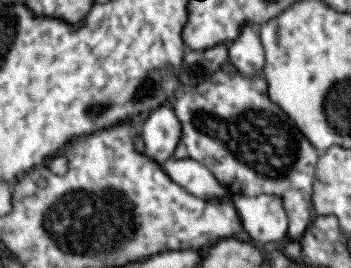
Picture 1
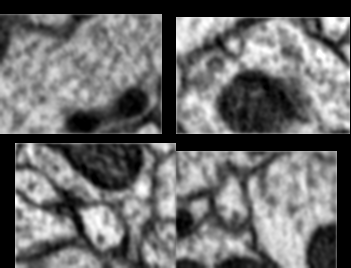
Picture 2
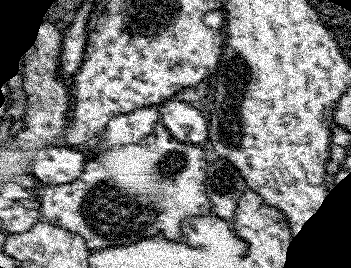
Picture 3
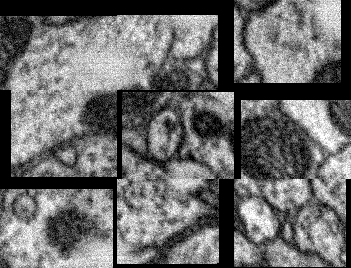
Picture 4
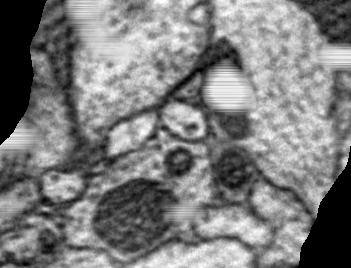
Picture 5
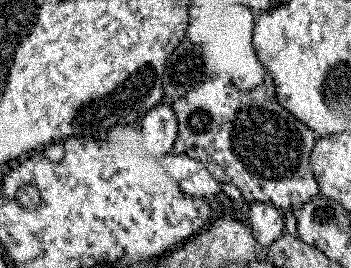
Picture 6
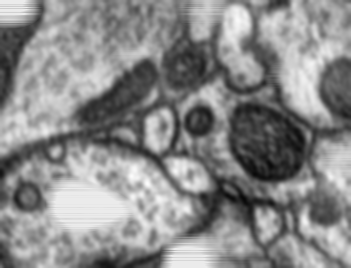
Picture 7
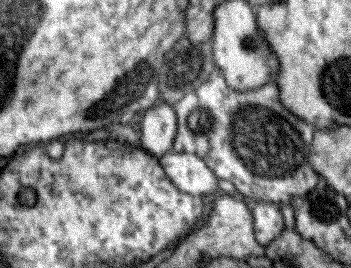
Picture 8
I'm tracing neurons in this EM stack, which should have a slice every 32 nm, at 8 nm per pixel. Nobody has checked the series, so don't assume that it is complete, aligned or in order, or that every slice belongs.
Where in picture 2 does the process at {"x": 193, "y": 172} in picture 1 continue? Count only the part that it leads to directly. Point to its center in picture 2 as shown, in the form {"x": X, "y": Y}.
{"x": 40, "y": 191}

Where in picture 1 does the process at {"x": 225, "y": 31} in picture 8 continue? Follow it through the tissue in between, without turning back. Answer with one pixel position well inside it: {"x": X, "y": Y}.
{"x": 246, "y": 55}

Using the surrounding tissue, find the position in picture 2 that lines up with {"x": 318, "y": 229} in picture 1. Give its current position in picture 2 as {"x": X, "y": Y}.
{"x": 157, "y": 237}

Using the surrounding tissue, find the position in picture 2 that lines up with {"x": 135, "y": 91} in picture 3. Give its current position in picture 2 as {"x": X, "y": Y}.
{"x": 333, "y": 73}

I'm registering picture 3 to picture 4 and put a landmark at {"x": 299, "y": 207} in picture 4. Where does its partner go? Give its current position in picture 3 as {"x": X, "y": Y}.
{"x": 45, "y": 206}

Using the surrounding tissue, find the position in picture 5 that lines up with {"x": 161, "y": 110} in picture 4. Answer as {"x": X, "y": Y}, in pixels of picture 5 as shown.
{"x": 206, "y": 126}

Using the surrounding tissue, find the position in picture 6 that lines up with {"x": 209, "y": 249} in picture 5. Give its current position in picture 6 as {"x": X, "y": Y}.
{"x": 271, "y": 62}

